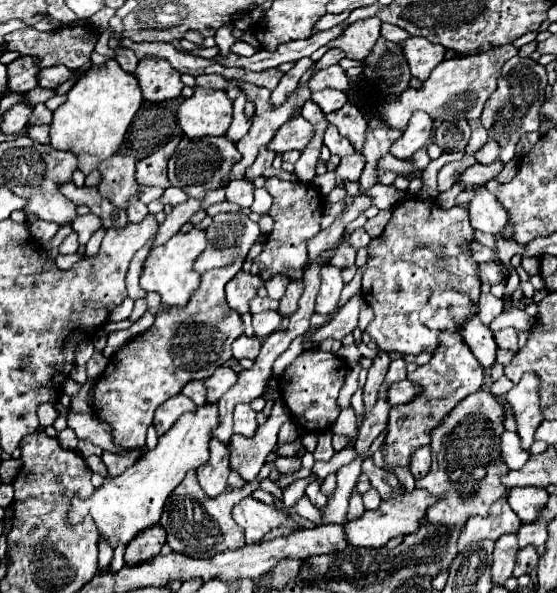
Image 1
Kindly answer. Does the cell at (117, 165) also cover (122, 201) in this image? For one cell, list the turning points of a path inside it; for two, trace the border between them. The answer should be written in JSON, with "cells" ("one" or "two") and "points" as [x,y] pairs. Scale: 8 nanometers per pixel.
{"cells":"one","points":[[127,183]]}

